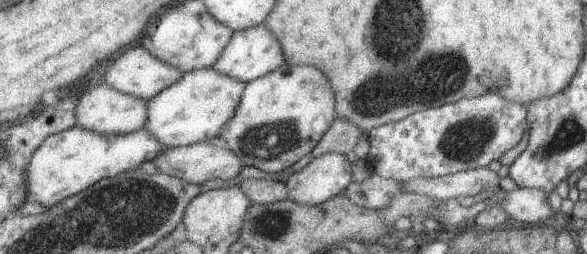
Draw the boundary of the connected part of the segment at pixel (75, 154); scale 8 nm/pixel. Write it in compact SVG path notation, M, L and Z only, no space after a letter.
M86 127L55 134L45 141L30 166L30 199L51 209L67 198L80 194L105 178L139 170L147 161L155 162L170 147L147 128L130 134L102 134Z

